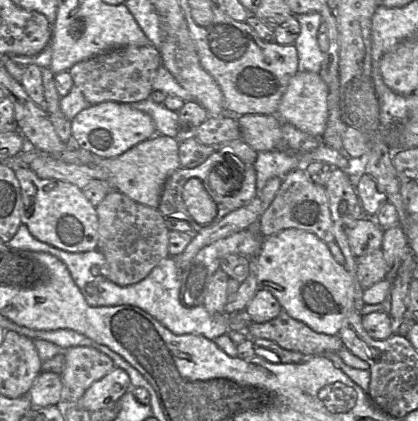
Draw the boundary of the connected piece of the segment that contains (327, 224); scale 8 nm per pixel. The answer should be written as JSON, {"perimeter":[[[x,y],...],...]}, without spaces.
{"perimeter":[[[301,168],[292,170],[281,180],[276,196],[259,218],[259,233],[263,238],[288,228],[309,231],[325,243],[334,242],[326,190],[324,186],[314,183]]]}

